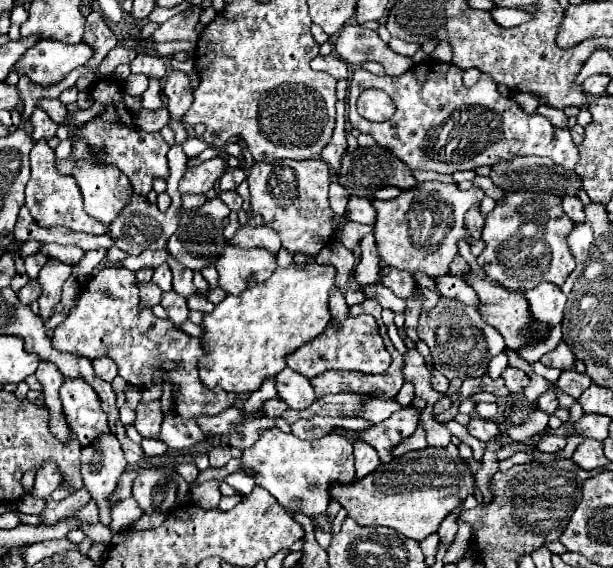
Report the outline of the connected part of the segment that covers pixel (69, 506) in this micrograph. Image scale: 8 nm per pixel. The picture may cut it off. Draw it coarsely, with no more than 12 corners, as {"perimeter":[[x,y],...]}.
{"perimeter":[[86,487],[66,499],[46,499],[42,523],[56,523],[90,501]]}

